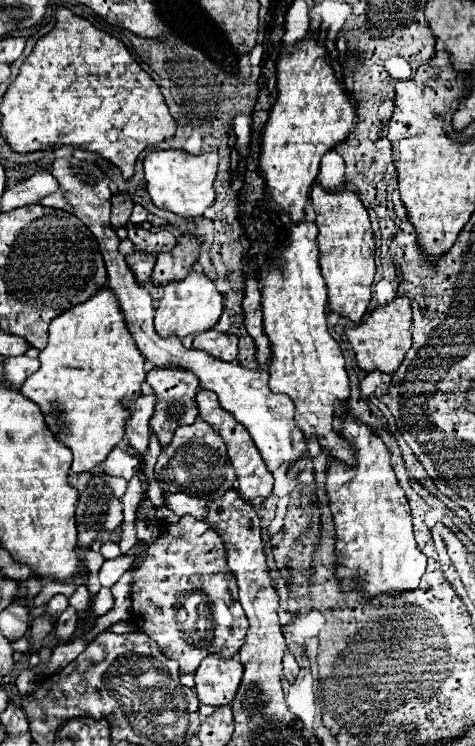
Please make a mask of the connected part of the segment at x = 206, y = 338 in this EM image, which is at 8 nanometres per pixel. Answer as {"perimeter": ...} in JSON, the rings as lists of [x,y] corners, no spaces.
{"perimeter":[[[202,331],[194,337],[194,349],[204,349],[222,361],[234,361],[238,355],[238,337],[220,331]]]}

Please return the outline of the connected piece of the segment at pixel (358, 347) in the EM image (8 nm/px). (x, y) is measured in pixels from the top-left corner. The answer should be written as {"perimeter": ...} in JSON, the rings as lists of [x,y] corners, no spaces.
{"perimeter":[[[396,297],[394,301],[386,303],[384,307],[378,307],[370,313],[370,317],[360,323],[358,327],[348,327],[346,329],[346,335],[348,335],[348,341],[356,353],[356,363],[362,371],[366,373],[372,373],[372,371],[382,371],[382,373],[388,373],[392,375],[406,351],[410,349],[412,345],[412,311],[410,311],[410,299],[408,297]]]}

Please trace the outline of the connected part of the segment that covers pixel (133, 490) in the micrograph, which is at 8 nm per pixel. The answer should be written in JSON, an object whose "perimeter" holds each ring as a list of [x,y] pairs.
{"perimeter":[[[140,469],[138,475],[130,479],[128,489],[126,489],[124,497],[120,499],[120,501],[122,501],[122,507],[124,507],[124,521],[122,521],[124,527],[126,527],[126,521],[128,521],[128,523],[134,521],[134,513],[136,513],[138,501],[142,501],[142,477],[144,477],[144,473],[142,473],[142,469]]]}

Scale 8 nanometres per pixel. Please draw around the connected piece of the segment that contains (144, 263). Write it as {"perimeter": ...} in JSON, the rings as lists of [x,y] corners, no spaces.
{"perimeter":[[[134,251],[132,255],[126,257],[128,267],[134,271],[134,275],[136,275],[136,279],[140,283],[144,283],[144,281],[150,279],[152,269],[154,269],[154,261],[156,261],[156,255],[152,255],[152,253],[136,253]]]}

